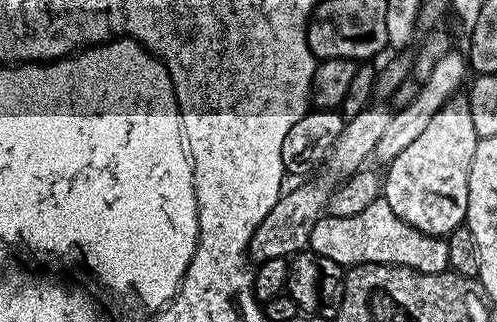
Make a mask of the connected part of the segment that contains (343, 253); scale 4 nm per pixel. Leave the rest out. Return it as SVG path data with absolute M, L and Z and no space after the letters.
M380 198L359 214L350 217L322 216L311 230L308 251L342 266L354 264L394 264L423 274L439 274L449 268L448 239L423 234L415 226L403 222L389 203Z

